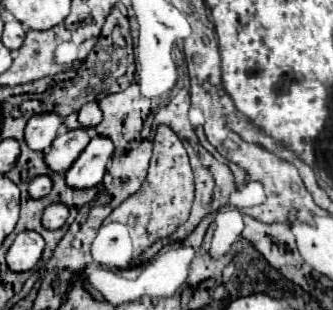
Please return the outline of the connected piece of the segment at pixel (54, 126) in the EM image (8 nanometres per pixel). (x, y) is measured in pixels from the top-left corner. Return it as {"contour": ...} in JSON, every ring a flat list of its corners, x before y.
{"contour":[[40,113,36,117,32,117,26,125,26,143,30,149,34,151,46,151,52,141,56,139,58,131,60,131,60,117,56,113]]}

